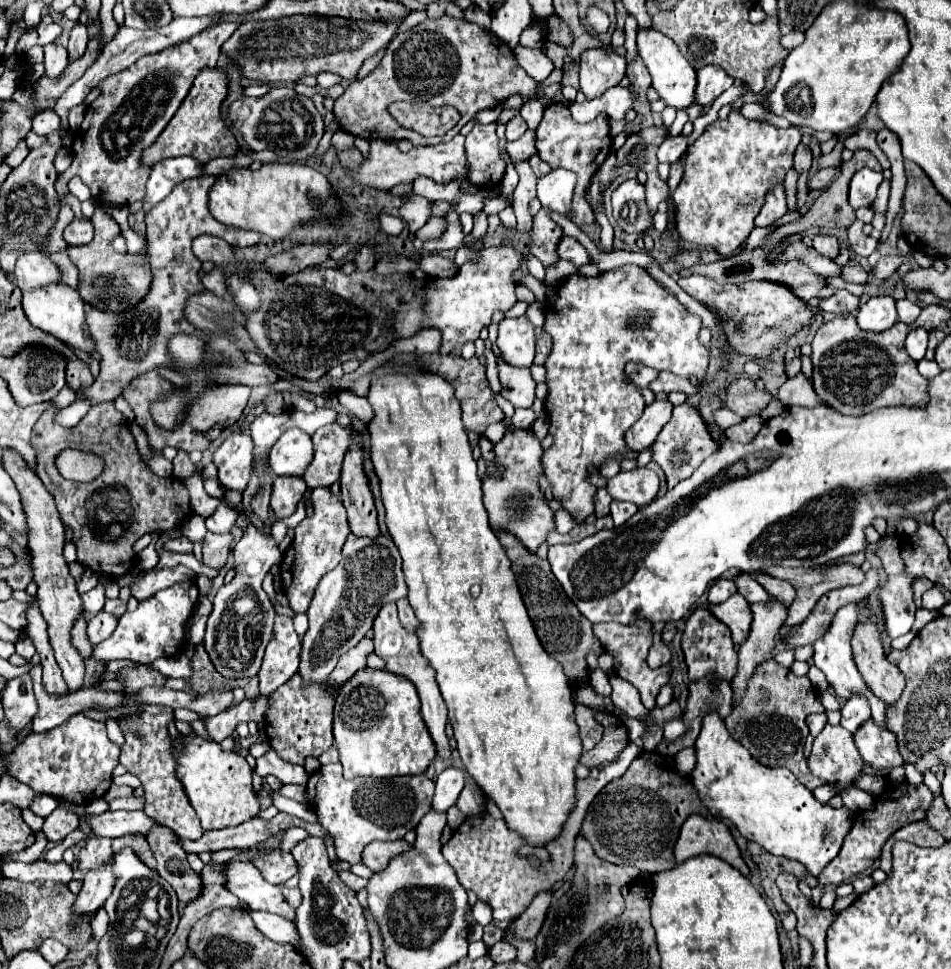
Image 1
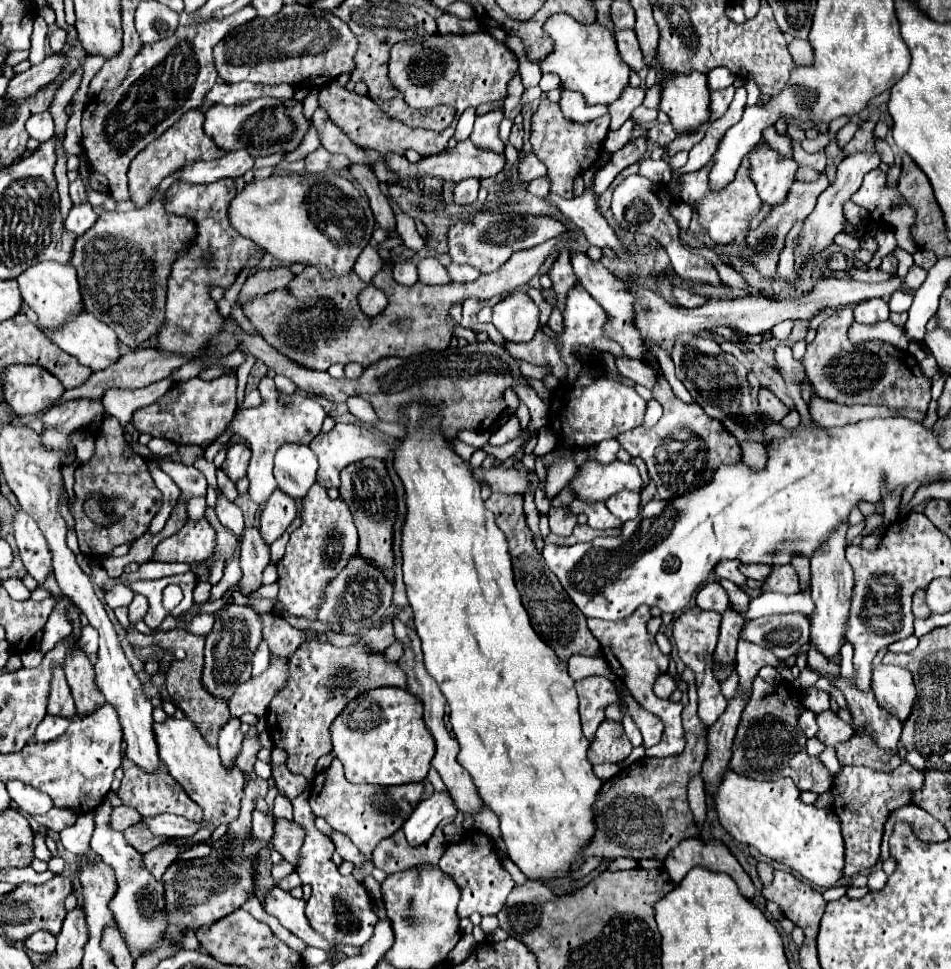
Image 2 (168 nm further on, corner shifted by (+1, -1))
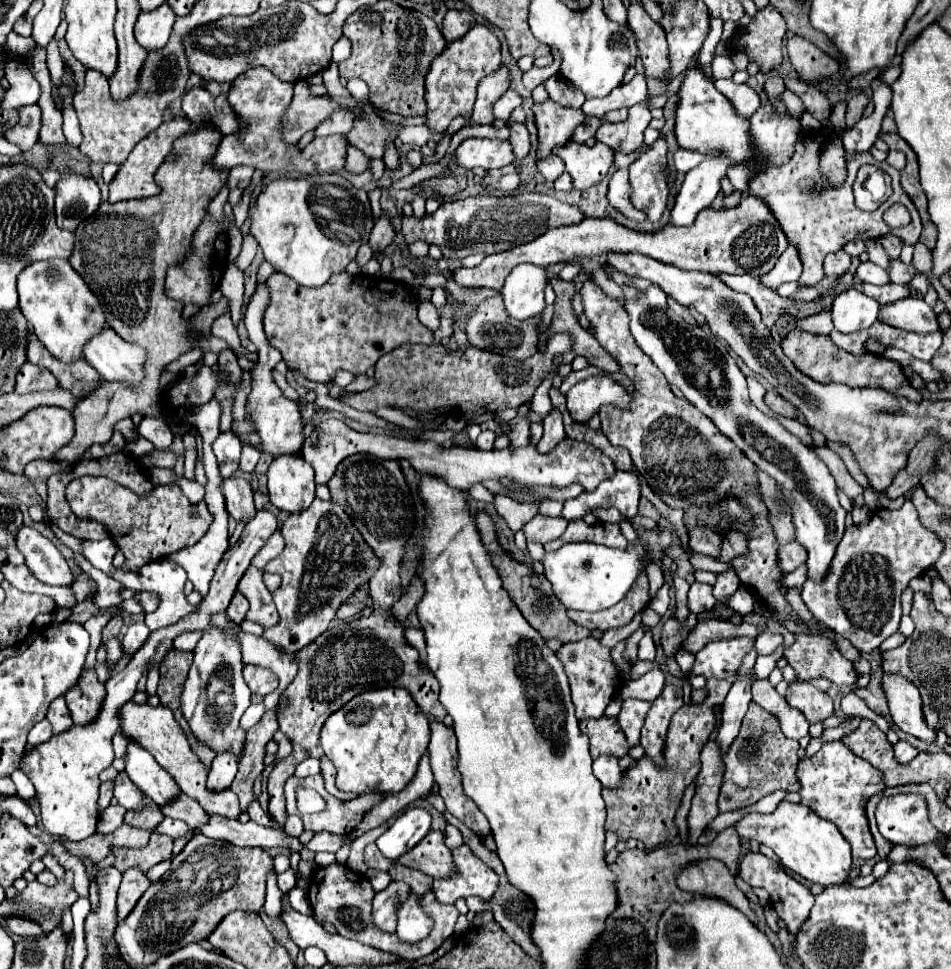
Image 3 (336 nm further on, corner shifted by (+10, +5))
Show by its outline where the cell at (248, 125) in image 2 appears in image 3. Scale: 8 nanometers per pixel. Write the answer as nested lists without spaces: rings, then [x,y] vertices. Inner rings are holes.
[[[200,84],[192,86],[184,94],[184,98],[182,98],[182,110],[186,112],[186,116],[192,122],[204,122],[204,120],[216,122],[218,130],[224,136],[234,134],[238,130],[238,118],[232,112],[228,100],[224,96],[212,100],[212,96],[208,96],[206,90]]]

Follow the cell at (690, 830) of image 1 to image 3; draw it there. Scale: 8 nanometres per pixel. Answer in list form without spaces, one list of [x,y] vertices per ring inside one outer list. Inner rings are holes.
[[[696,862],[696,866],[690,866],[688,870],[680,872],[680,878],[676,878],[676,882],[682,890],[690,894],[700,894],[728,902],[730,906],[746,914],[752,924],[758,924],[758,916],[750,910],[750,902],[746,900],[744,892],[738,890],[738,886],[734,884],[734,876],[722,862]]]

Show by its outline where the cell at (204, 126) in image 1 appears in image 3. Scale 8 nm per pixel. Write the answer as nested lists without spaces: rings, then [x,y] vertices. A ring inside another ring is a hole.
[[[172,120],[172,122],[164,122],[158,130],[154,130],[144,140],[140,140],[134,146],[134,150],[130,152],[130,156],[126,158],[126,162],[116,172],[114,180],[110,182],[110,198],[108,198],[108,202],[120,202],[120,200],[132,200],[132,198],[148,198],[148,196],[160,194],[160,186],[156,184],[154,174],[160,168],[160,164],[164,162],[166,154],[170,154],[174,140],[180,138],[182,134],[186,134],[188,130],[190,130],[188,120]]]

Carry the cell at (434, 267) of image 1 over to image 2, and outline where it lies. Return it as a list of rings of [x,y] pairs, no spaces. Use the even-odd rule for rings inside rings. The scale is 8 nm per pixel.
[[[451,262],[449,266],[445,266],[445,270],[447,270],[451,282],[471,282],[479,276],[479,272],[475,268],[471,268],[469,264],[453,264]]]

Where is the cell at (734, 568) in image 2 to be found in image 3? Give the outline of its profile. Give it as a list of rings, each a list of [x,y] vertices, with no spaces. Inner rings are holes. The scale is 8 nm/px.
[[[694,526],[690,532],[690,548],[700,554],[708,554],[716,558],[720,554],[720,544],[722,544],[722,534],[706,528],[706,526]]]

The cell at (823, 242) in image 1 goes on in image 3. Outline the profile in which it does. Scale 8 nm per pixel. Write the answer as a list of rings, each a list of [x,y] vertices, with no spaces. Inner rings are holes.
[[[844,250],[828,254],[824,260],[824,272],[828,276],[834,276],[834,278],[844,276],[848,272],[848,266],[850,266],[850,256]]]

